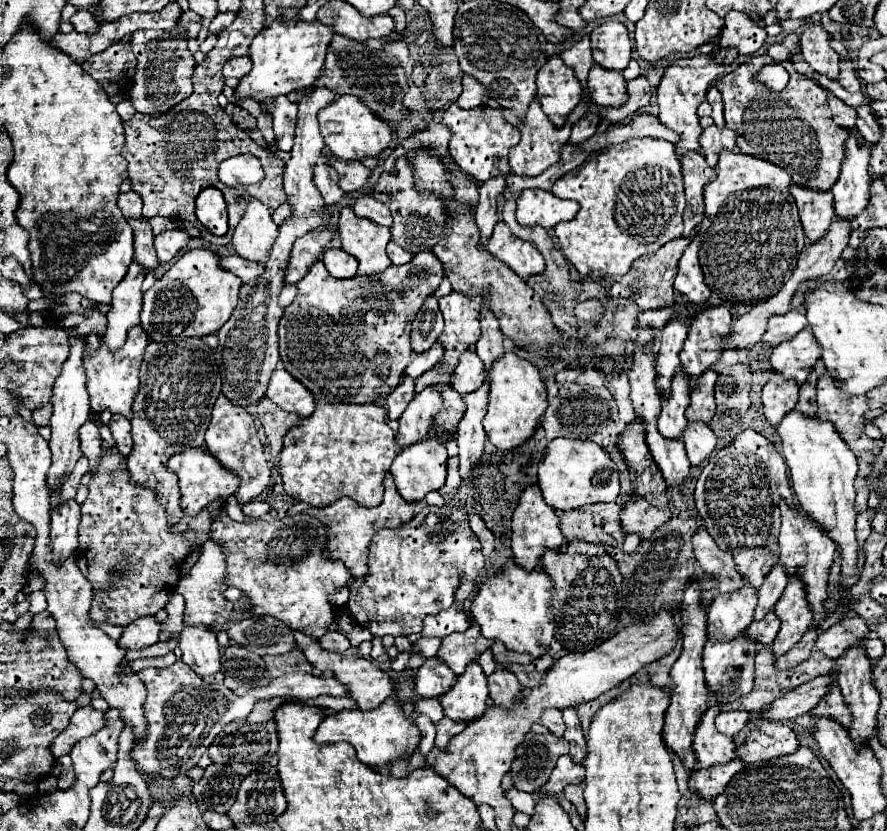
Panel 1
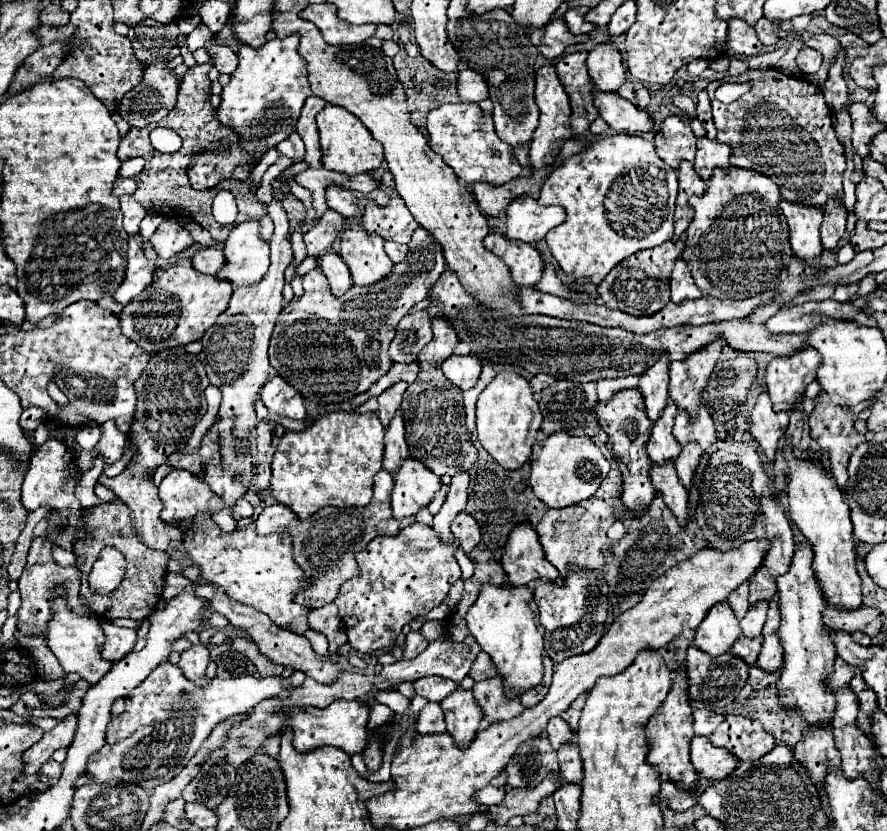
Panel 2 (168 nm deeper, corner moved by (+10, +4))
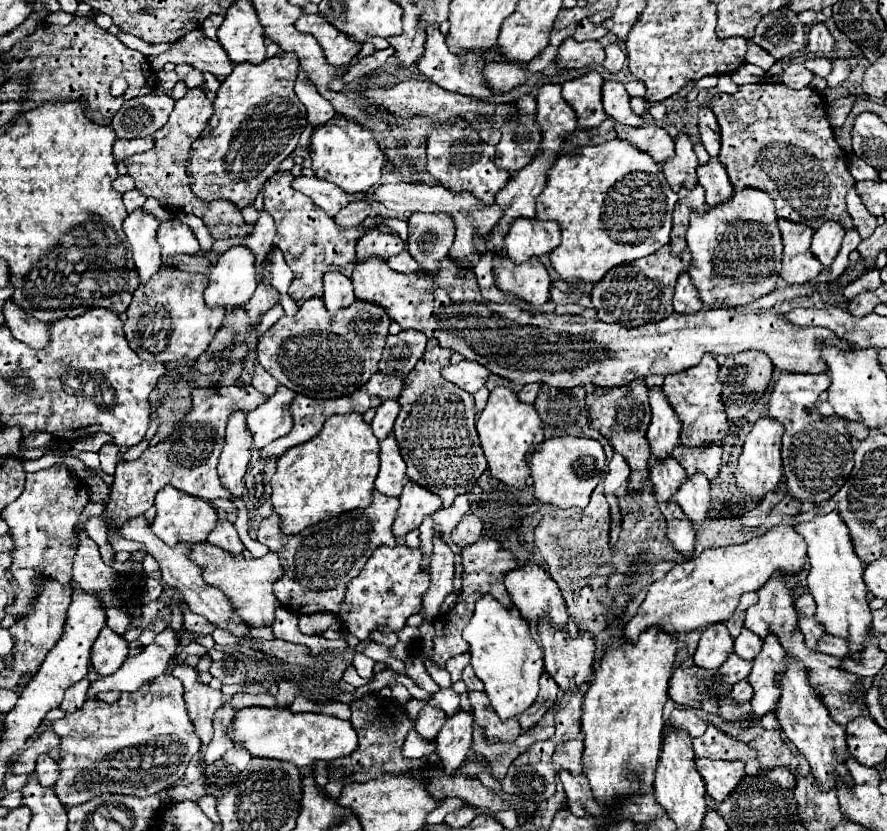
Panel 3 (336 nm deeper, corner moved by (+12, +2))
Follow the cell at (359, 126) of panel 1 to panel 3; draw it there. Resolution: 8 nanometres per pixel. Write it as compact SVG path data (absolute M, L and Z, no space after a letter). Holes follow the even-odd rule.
M337 115L331 121L313 129L311 161L313 161L311 169L315 171L315 177L335 183L345 193L367 193L381 179L385 155L367 127L361 127L359 123Z

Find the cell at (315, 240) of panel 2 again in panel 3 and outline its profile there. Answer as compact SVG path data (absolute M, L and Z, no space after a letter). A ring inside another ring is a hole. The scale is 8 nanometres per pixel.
M363 197L363 199L355 199L351 201L337 217L335 221L339 221L343 227L355 227L361 225L371 213L371 199Z

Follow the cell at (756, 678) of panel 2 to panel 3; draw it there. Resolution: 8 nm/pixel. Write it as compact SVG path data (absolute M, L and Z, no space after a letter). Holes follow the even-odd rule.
M741 681L739 685L733 685L733 689L731 689L729 695L731 695L737 703L745 703L745 701L751 699L751 693L753 693L751 685L749 685L747 681Z

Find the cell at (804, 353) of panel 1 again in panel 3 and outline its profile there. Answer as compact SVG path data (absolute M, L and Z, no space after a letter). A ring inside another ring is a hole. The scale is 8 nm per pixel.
M781 373L769 401L769 417L785 425L781 457L787 493L801 503L819 505L829 501L843 487L853 469L853 445L849 437L823 423L823 417L817 411L817 399L829 385L829 373Z

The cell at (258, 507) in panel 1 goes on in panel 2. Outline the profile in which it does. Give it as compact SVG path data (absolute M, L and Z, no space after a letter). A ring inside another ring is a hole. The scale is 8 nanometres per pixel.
M243 497L233 505L233 517L241 519L241 517L251 517L253 515L253 507L249 501L245 501Z

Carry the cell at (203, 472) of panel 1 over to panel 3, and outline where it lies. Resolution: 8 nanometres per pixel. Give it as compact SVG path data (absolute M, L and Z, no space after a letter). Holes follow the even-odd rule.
M167 485L167 489L161 489L155 495L155 521L151 525L151 531L169 547L179 545L179 543L205 543L207 535L215 529L217 525L217 511L211 509L209 501L191 497L187 493L179 493L179 489L171 489L171 485Z

